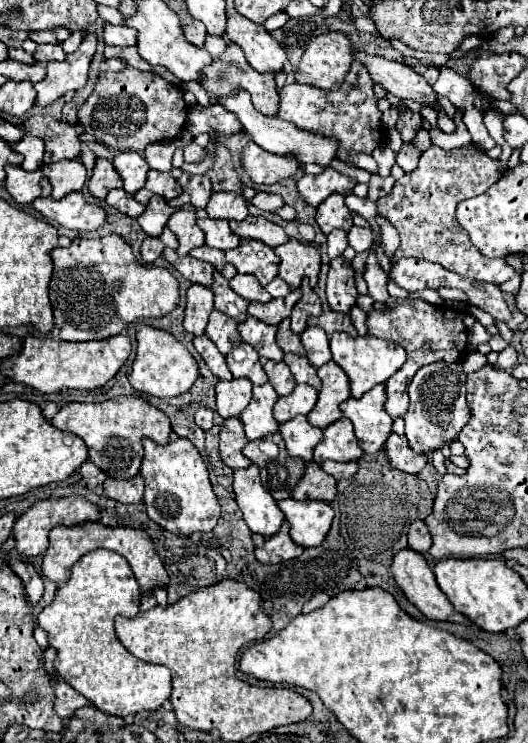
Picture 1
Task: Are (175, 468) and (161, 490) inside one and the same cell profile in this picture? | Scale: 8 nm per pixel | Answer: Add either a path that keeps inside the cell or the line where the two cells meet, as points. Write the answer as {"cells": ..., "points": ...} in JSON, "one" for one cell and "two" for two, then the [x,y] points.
{"cells":"one","points":[[170,485]]}

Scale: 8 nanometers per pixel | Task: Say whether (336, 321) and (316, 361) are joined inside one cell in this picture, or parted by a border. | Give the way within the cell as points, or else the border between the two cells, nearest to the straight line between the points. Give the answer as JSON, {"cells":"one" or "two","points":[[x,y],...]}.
{"cells":"two","points":[[308,326],[317,326],[321,329],[324,329],[324,332],[329,337]]}

